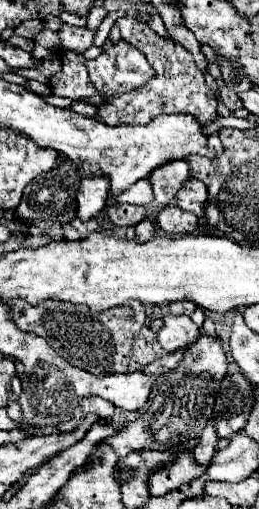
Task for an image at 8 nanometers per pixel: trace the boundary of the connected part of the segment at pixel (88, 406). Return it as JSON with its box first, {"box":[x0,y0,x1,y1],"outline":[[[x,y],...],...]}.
{"box":[57,397,115,431],"outline":[[[85,397],[81,403],[79,403],[79,409],[75,411],[75,417],[71,421],[65,421],[63,425],[57,425],[59,431],[73,431],[87,413],[97,413],[101,415],[103,419],[109,419],[113,413],[115,413],[115,405],[111,405],[111,401],[107,399],[101,399],[101,397]]]}

